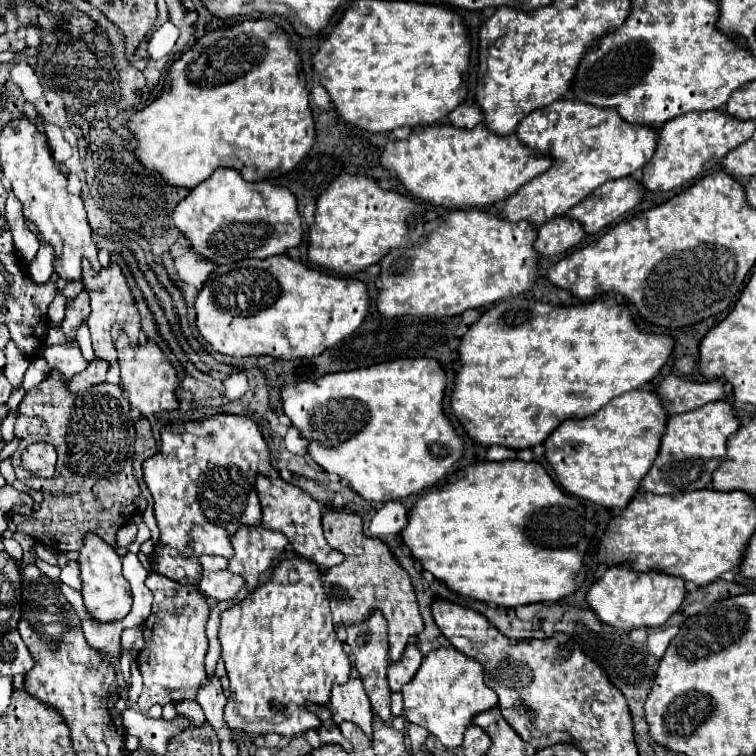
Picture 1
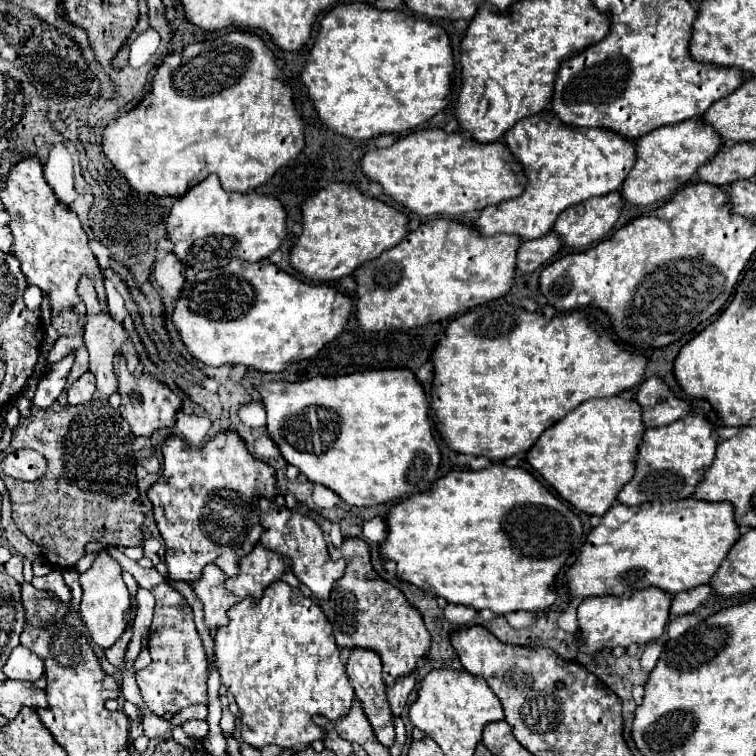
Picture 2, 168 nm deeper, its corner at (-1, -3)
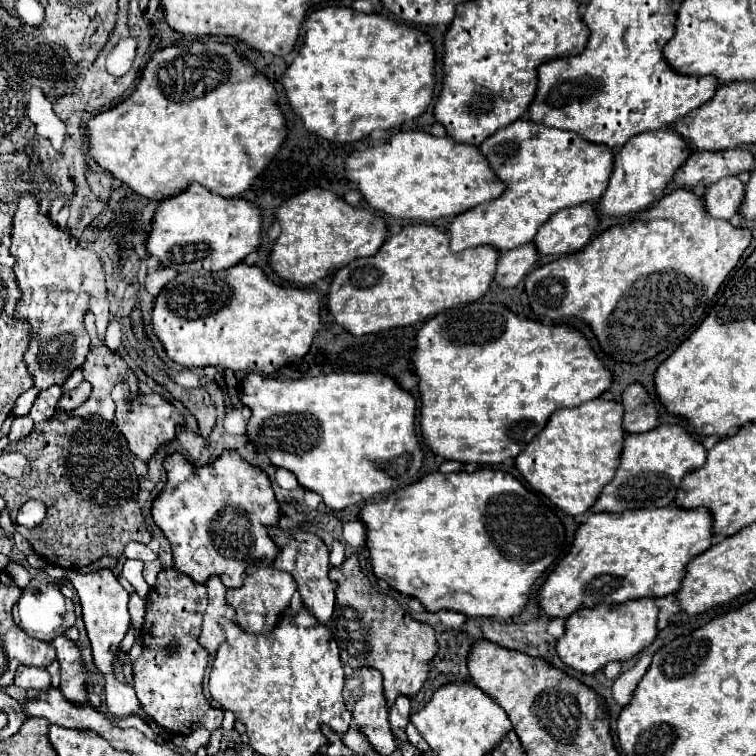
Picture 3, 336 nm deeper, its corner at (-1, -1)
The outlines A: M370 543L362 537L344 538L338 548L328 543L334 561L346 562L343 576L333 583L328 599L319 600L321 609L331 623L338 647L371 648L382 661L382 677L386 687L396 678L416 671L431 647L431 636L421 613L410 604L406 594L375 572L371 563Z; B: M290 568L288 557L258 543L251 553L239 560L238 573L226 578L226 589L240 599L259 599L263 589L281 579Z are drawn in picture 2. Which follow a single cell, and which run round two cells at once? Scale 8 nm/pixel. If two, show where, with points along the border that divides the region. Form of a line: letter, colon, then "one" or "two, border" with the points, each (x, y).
A: one
B: one

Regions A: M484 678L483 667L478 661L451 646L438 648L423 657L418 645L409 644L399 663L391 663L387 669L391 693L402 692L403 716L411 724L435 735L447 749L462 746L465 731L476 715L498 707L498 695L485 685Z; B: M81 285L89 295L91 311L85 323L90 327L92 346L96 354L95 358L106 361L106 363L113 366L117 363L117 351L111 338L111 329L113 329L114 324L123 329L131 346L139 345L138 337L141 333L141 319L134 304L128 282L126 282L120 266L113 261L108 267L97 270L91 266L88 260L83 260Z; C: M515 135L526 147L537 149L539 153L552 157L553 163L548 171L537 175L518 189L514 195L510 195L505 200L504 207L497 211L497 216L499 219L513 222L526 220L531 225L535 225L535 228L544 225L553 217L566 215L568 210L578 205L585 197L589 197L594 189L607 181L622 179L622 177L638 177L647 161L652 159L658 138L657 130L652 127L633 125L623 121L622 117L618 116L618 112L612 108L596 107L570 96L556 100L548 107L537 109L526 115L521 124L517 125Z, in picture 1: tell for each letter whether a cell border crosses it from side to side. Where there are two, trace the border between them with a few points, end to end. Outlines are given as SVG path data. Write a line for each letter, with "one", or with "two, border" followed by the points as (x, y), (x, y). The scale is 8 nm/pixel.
A: two, border (423, 657), (416, 672), (401, 690)
B: one
C: one

